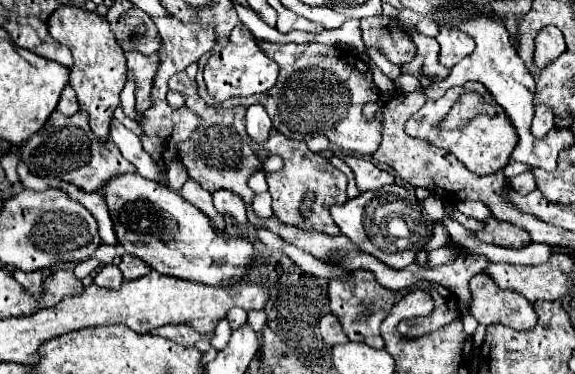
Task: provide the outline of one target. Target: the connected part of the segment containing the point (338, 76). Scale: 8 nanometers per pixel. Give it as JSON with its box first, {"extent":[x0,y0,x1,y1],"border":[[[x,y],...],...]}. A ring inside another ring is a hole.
{"extent":[196,40,383,156],"border":[[[257,40],[257,44],[271,60],[279,64],[277,84],[265,94],[255,94],[249,98],[233,98],[229,102],[218,103],[208,94],[203,79],[204,66],[209,56],[201,57],[198,61],[196,81],[198,94],[207,105],[249,108],[251,104],[261,104],[271,116],[273,126],[281,134],[293,140],[309,140],[313,136],[325,134],[333,144],[333,148],[339,150],[363,156],[371,156],[377,150],[383,130],[383,112],[379,108],[375,118],[367,120],[363,116],[363,108],[367,102],[379,100],[379,88],[371,82],[371,74],[359,56],[323,44],[271,44],[265,40]]]}

